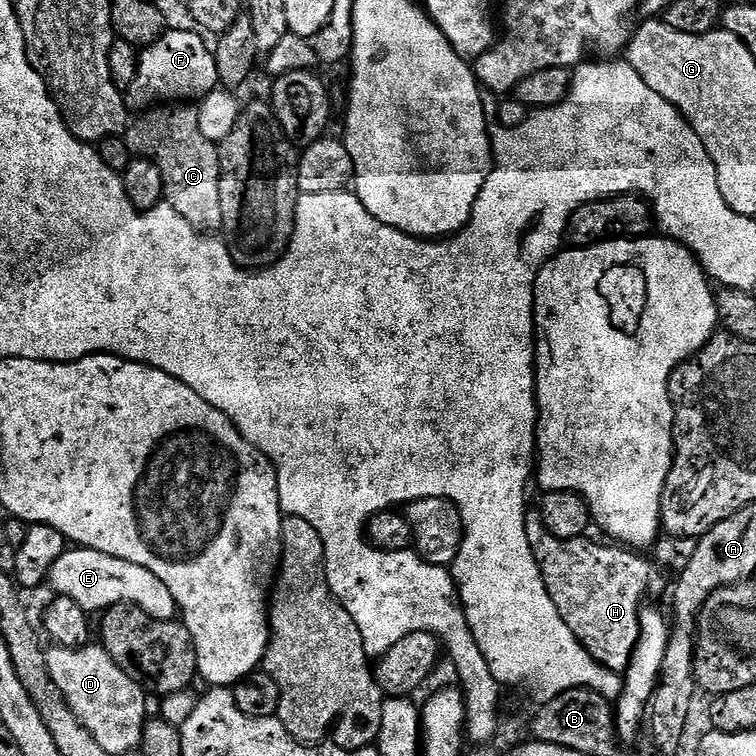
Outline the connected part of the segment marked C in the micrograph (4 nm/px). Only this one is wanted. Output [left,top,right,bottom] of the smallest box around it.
[126,102,223,234]

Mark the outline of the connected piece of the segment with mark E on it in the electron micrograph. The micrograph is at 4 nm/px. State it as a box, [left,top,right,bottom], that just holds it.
[50,546,178,620]

